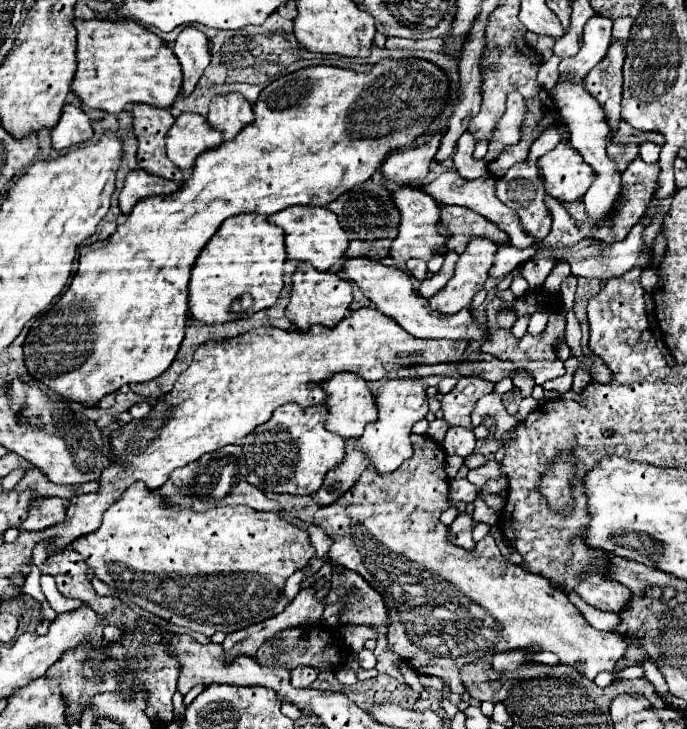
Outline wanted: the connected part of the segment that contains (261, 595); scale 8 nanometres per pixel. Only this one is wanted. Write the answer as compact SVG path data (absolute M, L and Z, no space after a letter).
M145 485L129 487L103 515L103 527L89 533L87 539L81 537L73 541L71 549L85 559L99 581L127 593L129 601L143 611L207 637L217 631L233 633L279 615L281 609L291 603L283 593L287 577L303 569L315 557L309 533L273 511L263 513L245 505L215 507L205 513L173 509L159 499L157 491L149 491Z

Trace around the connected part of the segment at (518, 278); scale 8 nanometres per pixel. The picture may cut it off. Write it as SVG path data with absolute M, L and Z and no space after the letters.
M518 268L512 271L514 279L511 283L510 290L516 297L522 297L529 291L529 285L527 281L519 274Z

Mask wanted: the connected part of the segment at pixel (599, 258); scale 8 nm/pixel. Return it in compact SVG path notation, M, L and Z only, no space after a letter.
M635 225L629 233L629 237L625 241L619 243L591 243L587 247L567 247L567 249L555 249L551 253L551 257L555 259L555 263L569 263L571 265L571 273L575 277L597 277L601 281L607 281L609 277L619 277L621 273L633 269L633 267L647 267L647 263L651 261L651 253L647 253L643 249L643 225Z

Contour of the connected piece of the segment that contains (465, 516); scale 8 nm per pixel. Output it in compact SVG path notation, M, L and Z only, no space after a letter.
M461 513L449 527L449 541L457 547L463 549L473 549L475 541L471 539L471 529L473 529L473 517L471 513Z

